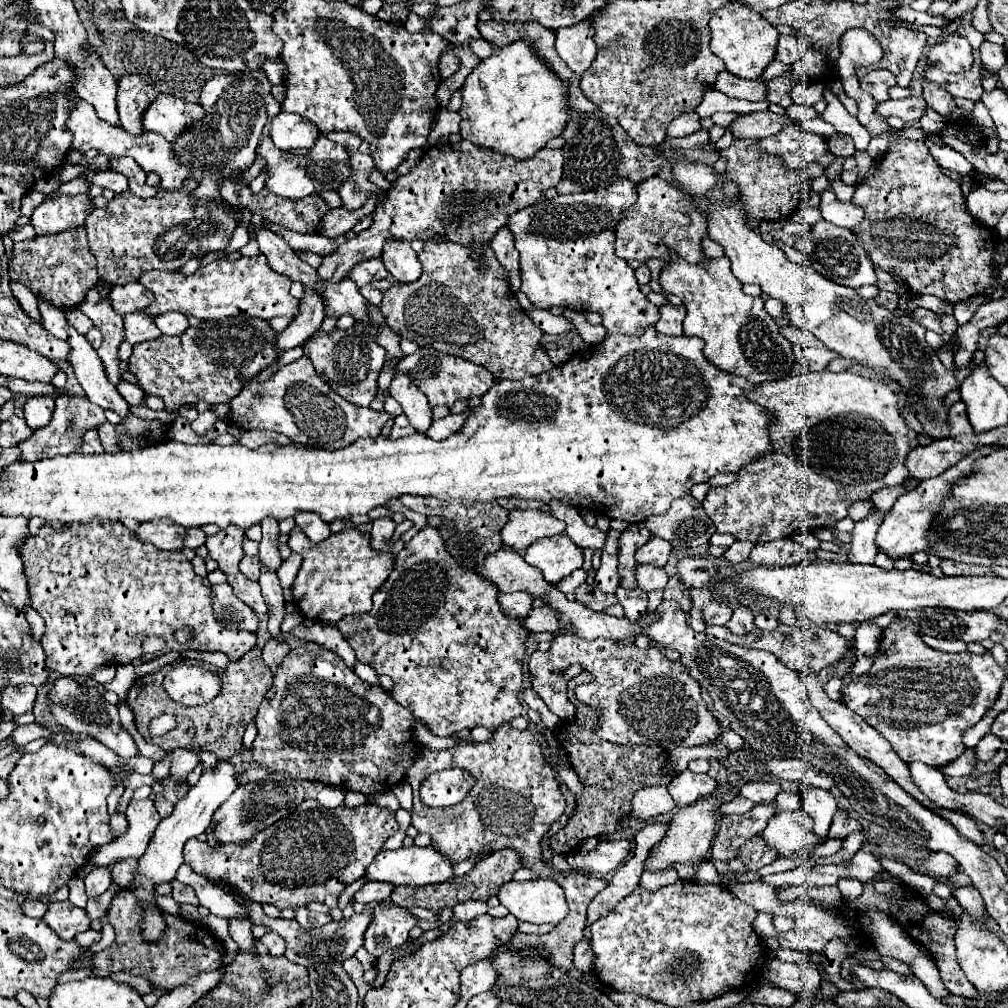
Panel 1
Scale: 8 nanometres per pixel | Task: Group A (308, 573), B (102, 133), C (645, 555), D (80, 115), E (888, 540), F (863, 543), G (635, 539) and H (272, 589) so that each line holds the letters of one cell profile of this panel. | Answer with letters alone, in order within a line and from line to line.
A
B D
C
E
F
G
H

